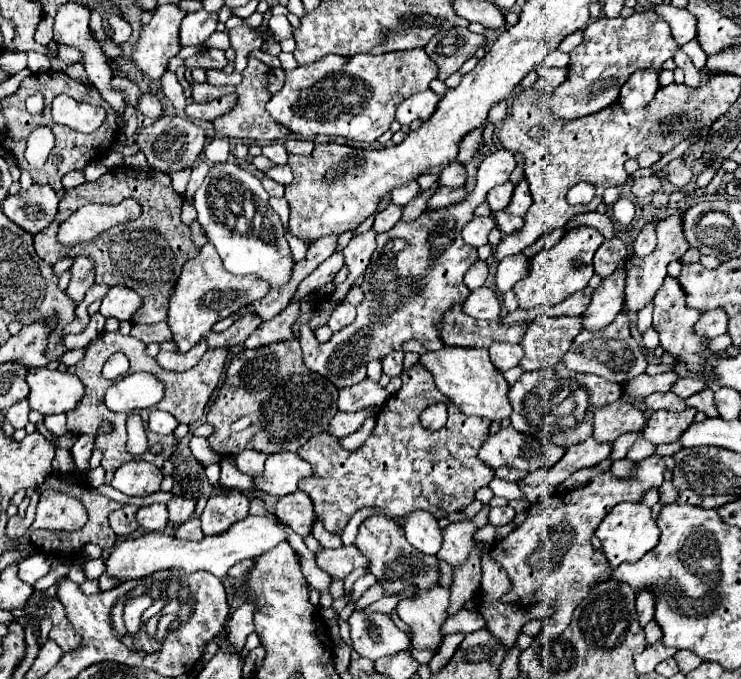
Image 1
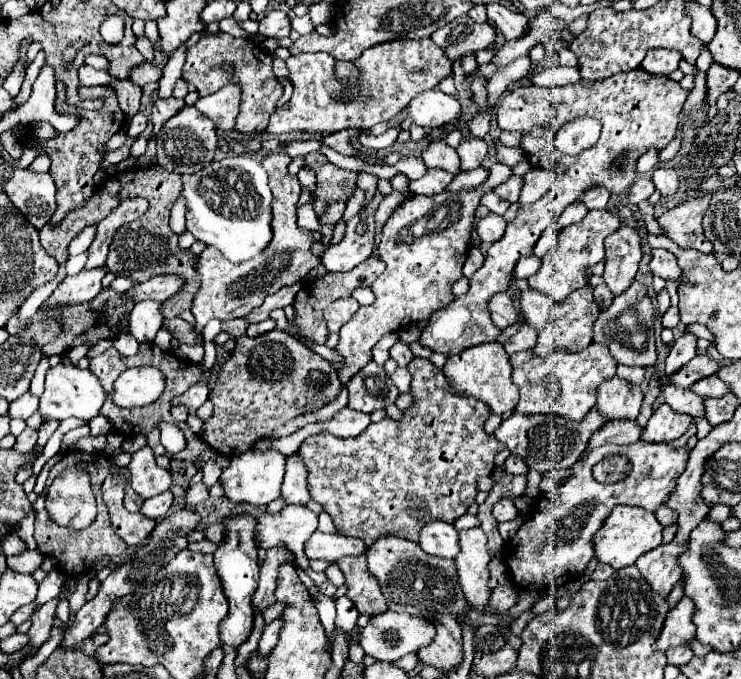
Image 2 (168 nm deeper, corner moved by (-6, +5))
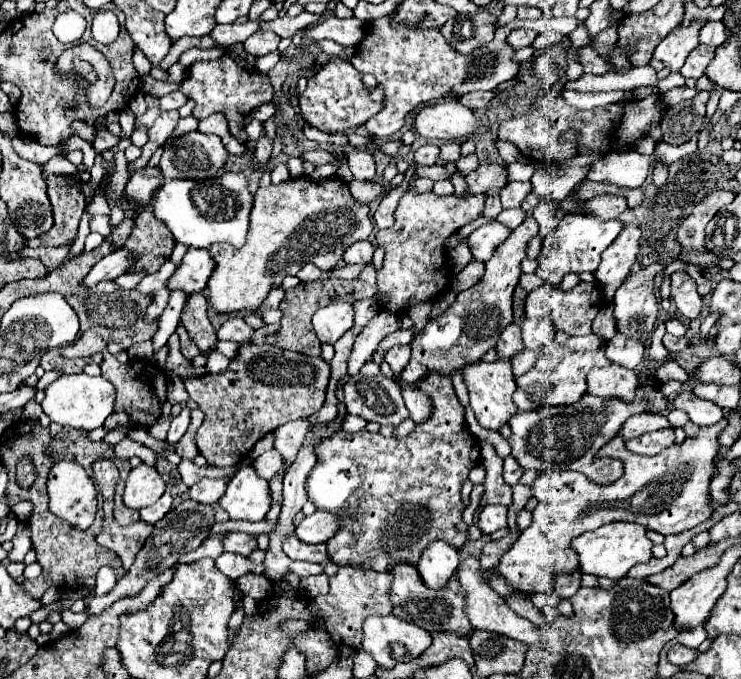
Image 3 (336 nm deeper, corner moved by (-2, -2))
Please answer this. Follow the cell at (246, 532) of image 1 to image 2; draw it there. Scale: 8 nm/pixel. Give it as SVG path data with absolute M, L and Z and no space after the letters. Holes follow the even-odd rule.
M286 506L276 514L262 514L256 524L256 540L262 548L272 548L282 542L296 554L296 564L306 570L316 586L327 581L324 572L313 571L308 558L302 552L302 544L316 532L318 516L306 506Z

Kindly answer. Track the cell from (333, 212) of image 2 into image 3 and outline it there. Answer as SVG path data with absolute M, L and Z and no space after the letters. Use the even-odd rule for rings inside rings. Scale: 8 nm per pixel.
M338 177L314 183L288 179L280 185L260 187L254 195L246 247L238 251L226 243L210 247L216 263L206 287L210 307L216 313L256 311L266 295L280 287L286 275L296 275L308 261L320 269L332 269L342 259L346 247L368 239L372 231L368 211L368 205L360 205L350 197L348 185Z

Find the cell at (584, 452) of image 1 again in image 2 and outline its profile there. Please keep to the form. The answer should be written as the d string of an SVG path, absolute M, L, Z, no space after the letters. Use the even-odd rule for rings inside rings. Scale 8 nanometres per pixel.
M610 420L606 426L602 426L590 440L590 448L584 452L584 456L598 446L604 446L608 442L612 444L632 444L640 438L642 428L636 420Z

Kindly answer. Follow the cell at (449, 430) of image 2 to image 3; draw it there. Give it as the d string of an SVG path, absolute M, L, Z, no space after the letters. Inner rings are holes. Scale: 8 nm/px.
M426 375L426 379L418 383L418 389L432 399L432 413L426 421L418 423L410 435L382 437L380 433L370 433L366 429L354 435L338 431L338 435L322 439L316 447L318 461L308 475L306 491L308 499L318 509L340 517L340 529L328 541L328 555L336 565L350 563L358 567L372 567L376 571L388 571L396 561L416 565L428 541L446 539L456 549L466 543L468 527L462 521L464 505L460 489L468 473L480 463L480 443L468 431L464 419L466 409L460 405L448 375Z

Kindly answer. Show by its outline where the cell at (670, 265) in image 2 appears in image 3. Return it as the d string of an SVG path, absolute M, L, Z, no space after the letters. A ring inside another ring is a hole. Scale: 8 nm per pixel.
M676 271L670 275L670 285L672 285L672 295L670 299L674 301L676 309L680 311L680 315L694 319L698 317L698 313L702 311L702 299L696 291L696 283L694 279L684 273L684 271Z

